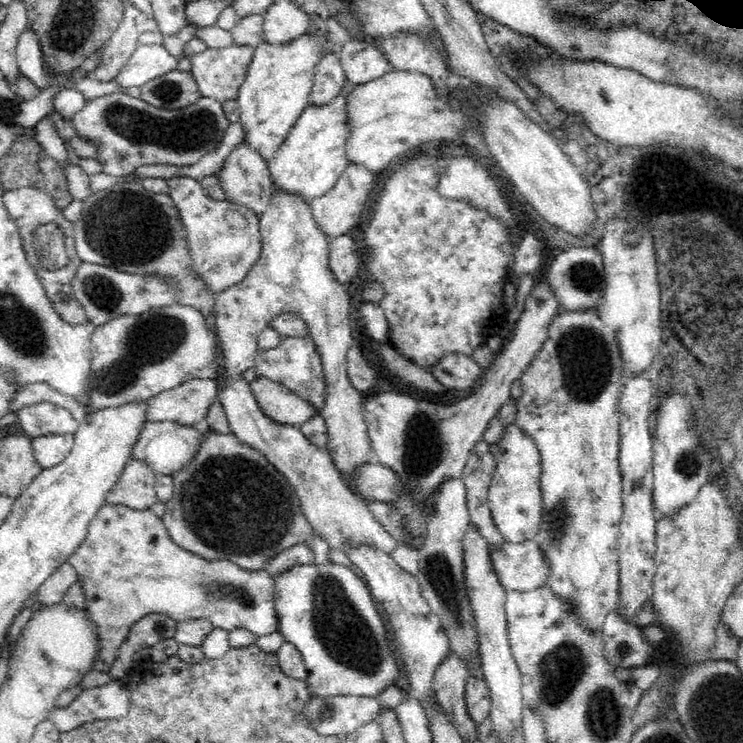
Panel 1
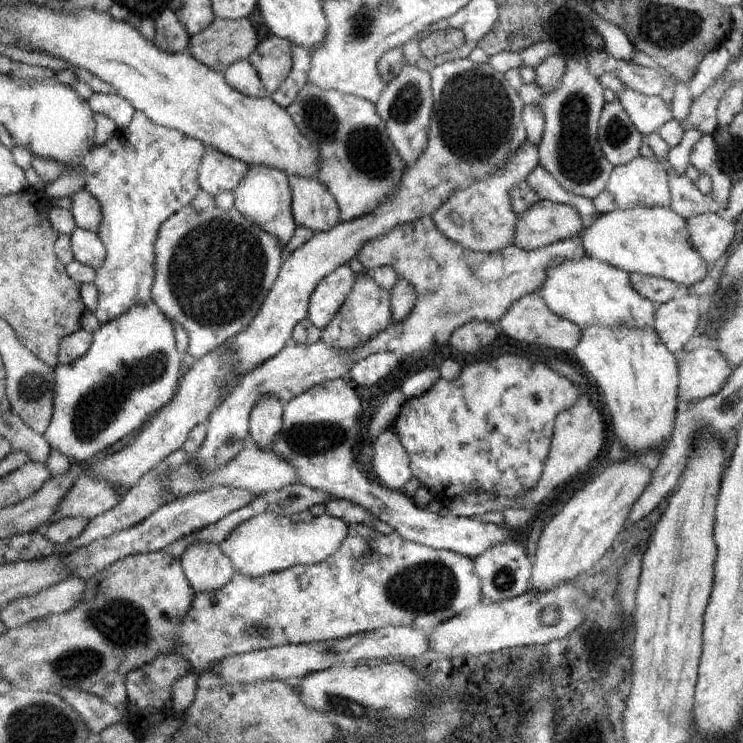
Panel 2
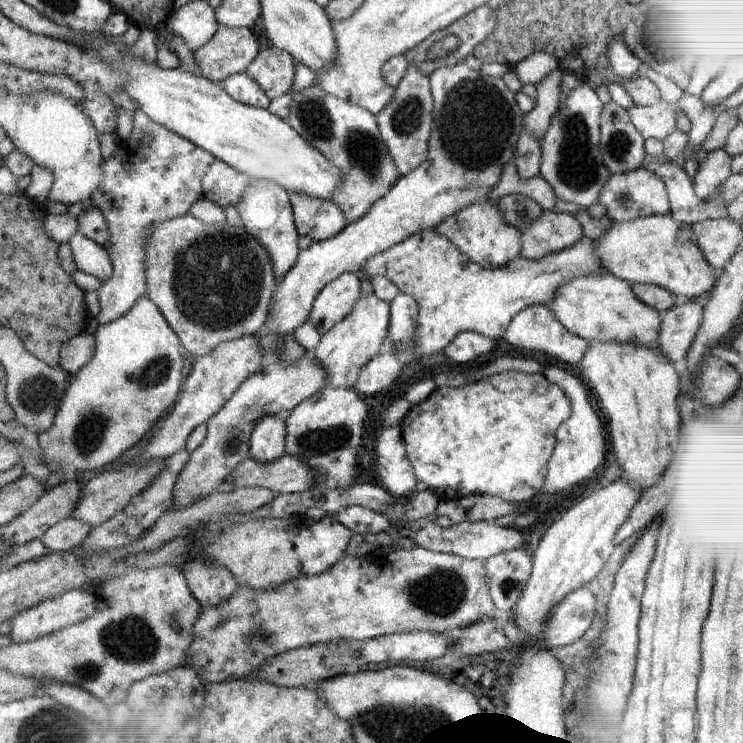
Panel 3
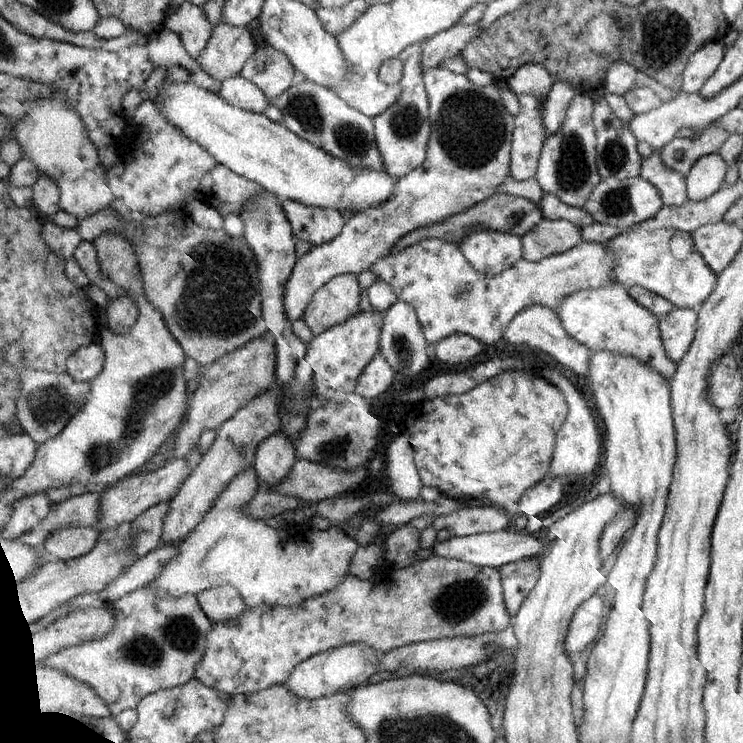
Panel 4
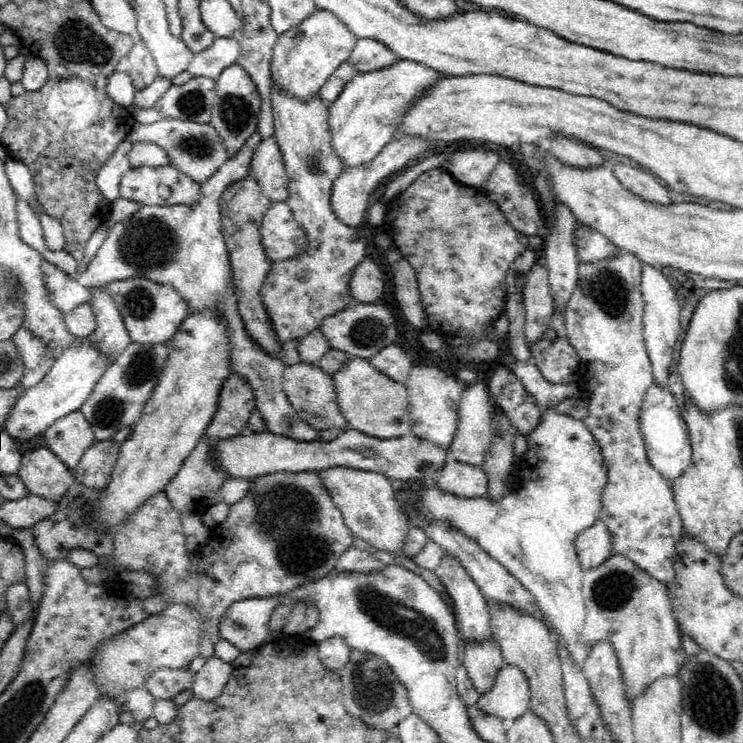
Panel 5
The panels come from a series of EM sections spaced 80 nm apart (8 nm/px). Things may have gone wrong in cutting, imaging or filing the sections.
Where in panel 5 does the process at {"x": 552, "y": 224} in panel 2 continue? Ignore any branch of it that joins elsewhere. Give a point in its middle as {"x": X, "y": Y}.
{"x": 267, "y": 162}

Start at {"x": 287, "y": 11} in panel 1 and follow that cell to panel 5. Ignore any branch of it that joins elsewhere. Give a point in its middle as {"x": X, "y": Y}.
{"x": 291, "y": 3}

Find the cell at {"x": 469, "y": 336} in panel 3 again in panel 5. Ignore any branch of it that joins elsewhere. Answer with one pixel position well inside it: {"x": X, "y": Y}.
{"x": 368, "y": 283}

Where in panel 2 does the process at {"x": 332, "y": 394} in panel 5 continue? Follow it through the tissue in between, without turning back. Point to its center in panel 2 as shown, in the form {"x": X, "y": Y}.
{"x": 330, "y": 297}

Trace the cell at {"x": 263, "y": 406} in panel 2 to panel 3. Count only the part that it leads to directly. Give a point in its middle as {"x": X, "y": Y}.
{"x": 268, "y": 444}

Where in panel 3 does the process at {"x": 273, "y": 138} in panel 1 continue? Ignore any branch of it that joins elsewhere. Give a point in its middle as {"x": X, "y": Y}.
{"x": 646, "y": 252}

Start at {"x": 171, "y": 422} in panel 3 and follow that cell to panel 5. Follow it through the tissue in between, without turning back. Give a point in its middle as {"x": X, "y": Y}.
{"x": 368, "y": 499}

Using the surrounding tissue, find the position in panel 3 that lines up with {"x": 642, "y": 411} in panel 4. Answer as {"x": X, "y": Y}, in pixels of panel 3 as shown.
{"x": 647, "y": 415}

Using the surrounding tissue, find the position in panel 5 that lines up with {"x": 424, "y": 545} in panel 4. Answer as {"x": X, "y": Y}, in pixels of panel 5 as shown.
{"x": 545, "y": 341}

